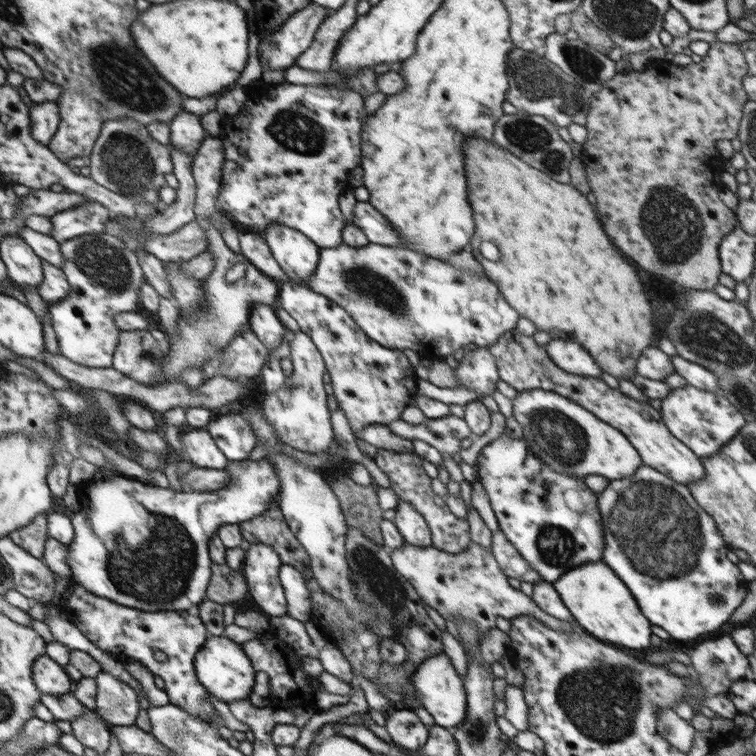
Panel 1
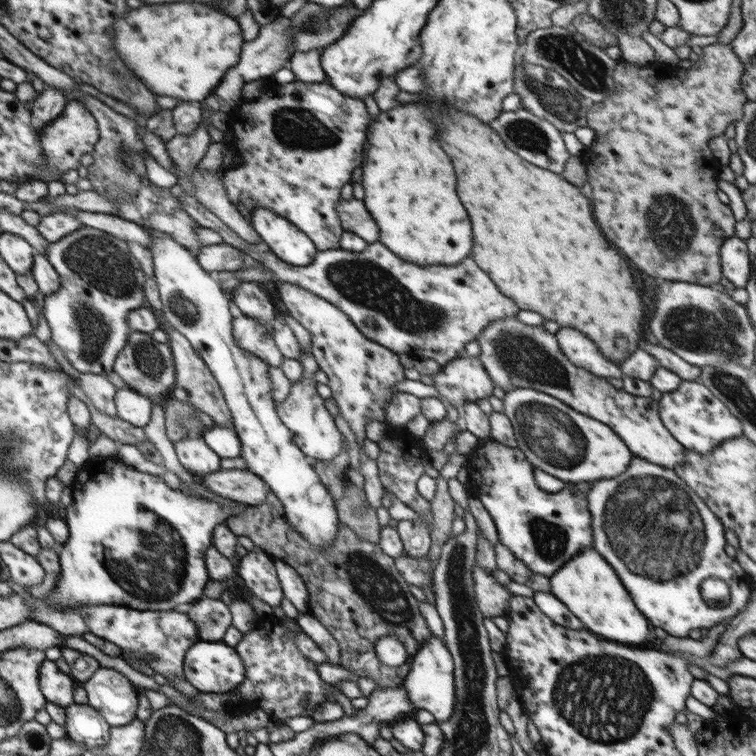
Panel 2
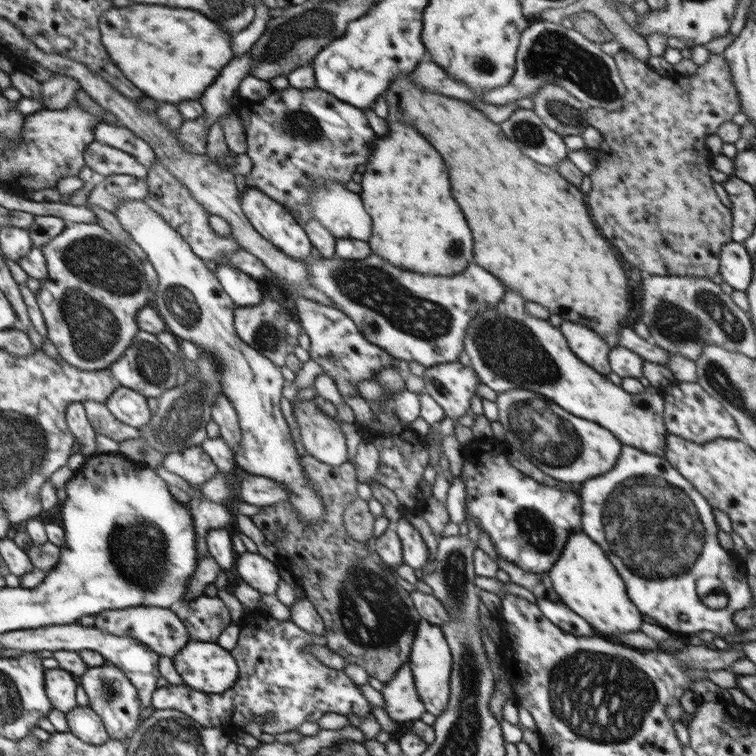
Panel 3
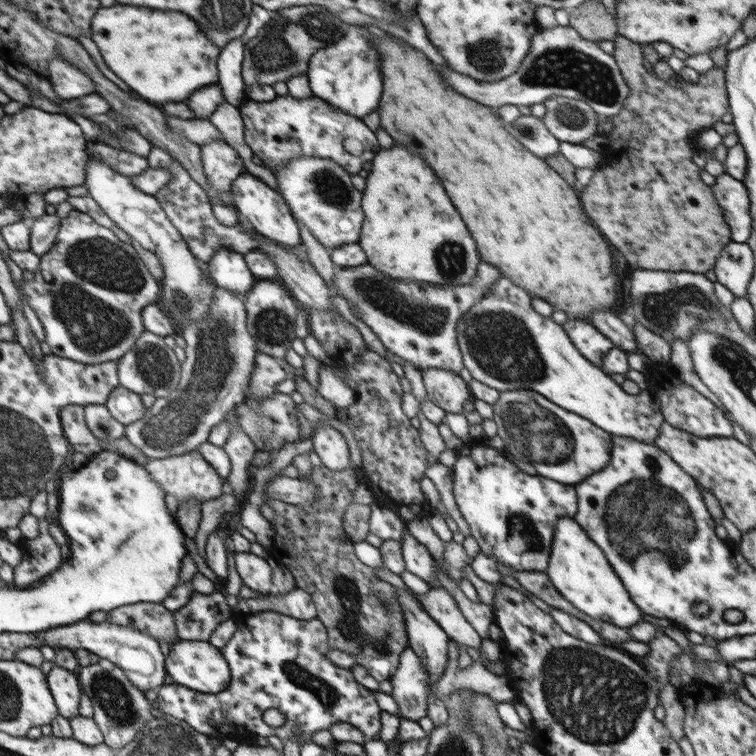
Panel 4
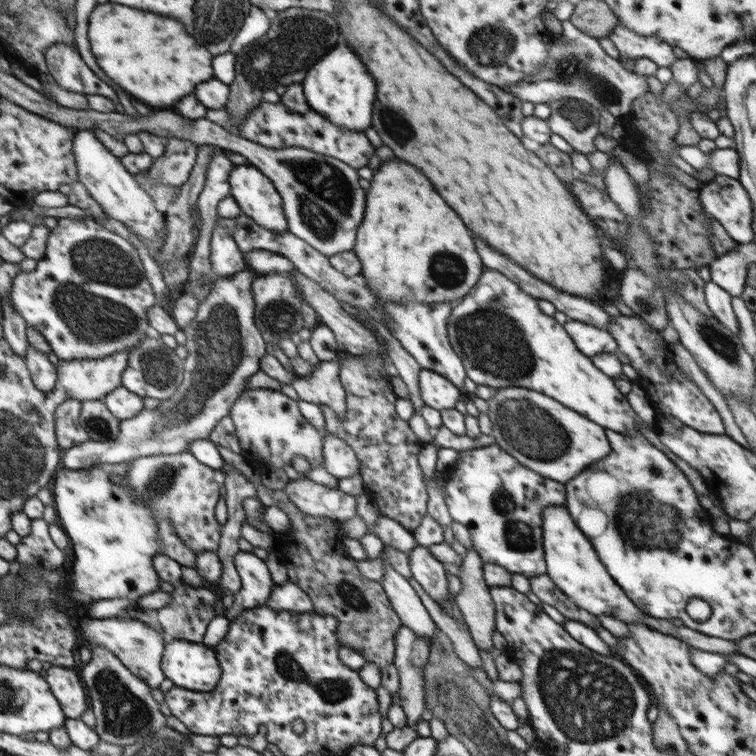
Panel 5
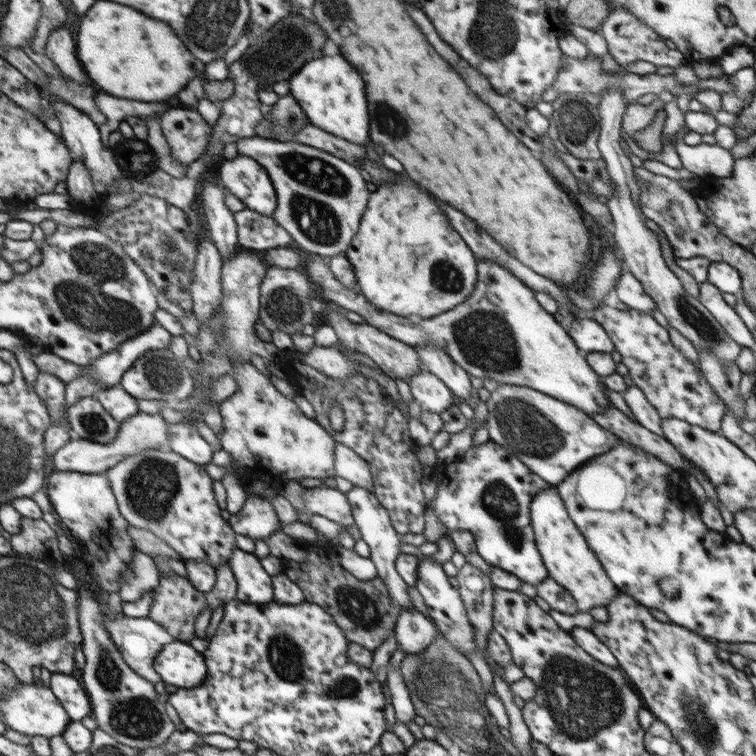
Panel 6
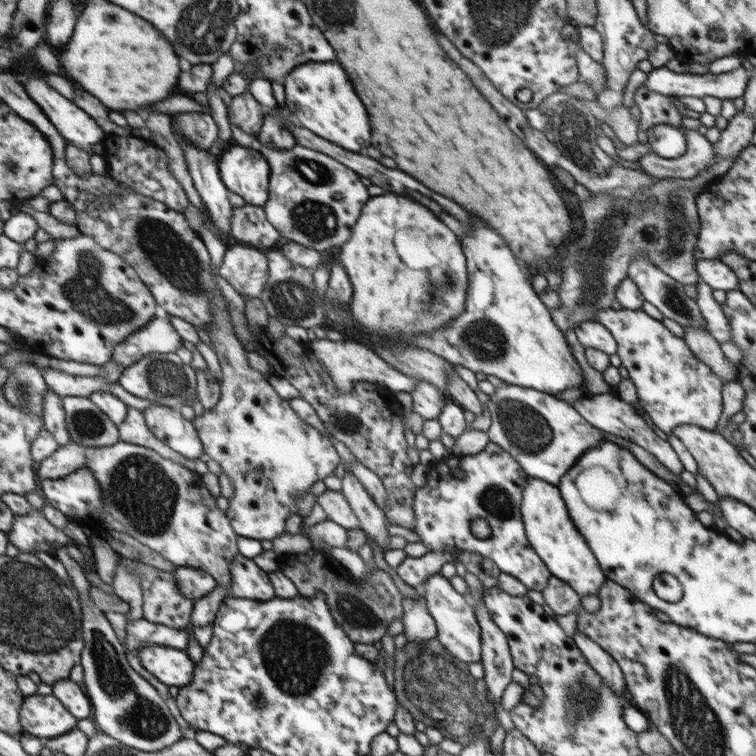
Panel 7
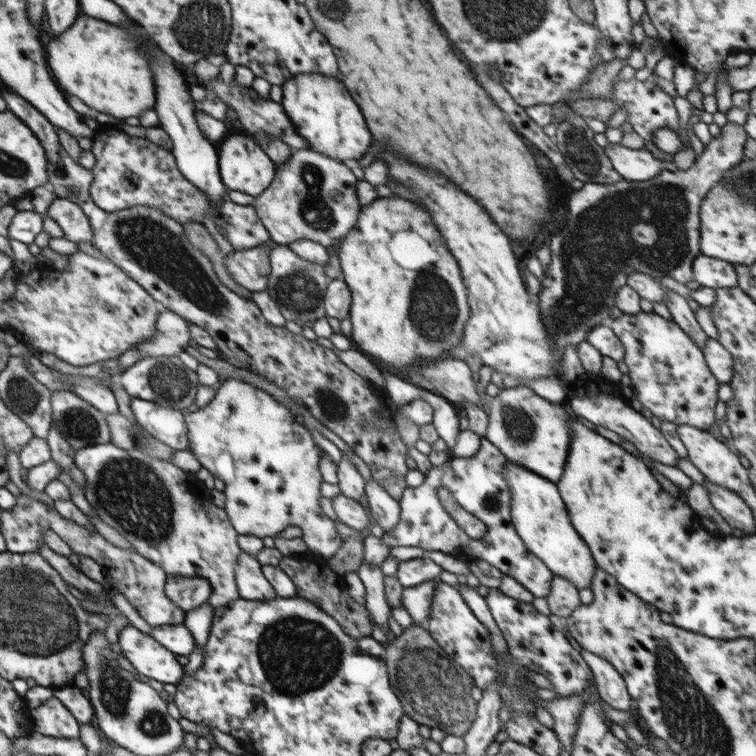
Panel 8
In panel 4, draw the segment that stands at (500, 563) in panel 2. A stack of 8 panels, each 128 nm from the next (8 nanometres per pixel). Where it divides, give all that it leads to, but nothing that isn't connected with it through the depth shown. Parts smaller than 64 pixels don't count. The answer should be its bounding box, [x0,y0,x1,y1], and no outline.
[510,570,633,644]

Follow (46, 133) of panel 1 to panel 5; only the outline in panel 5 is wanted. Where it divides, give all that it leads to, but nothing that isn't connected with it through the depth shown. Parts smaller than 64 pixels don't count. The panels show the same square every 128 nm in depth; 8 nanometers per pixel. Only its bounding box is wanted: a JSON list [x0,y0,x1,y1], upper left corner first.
[45,43,118,102]

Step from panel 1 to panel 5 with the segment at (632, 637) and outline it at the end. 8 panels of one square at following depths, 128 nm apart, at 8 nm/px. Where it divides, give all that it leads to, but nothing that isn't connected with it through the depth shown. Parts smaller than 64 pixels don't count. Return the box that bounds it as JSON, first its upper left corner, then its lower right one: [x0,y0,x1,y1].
[541,506,739,655]

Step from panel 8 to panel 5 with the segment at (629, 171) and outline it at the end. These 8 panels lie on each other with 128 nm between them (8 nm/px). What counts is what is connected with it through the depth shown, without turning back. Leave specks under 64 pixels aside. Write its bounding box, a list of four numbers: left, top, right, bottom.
[679,146,740,180]

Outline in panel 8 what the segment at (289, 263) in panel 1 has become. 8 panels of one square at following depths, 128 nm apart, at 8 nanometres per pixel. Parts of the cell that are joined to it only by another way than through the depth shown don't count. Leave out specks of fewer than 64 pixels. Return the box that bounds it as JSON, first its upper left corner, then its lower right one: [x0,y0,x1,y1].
[217,132,276,198]

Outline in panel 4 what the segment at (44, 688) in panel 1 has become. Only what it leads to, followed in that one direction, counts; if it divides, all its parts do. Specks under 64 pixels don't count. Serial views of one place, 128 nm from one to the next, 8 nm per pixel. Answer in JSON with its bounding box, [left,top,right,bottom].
[47,664,83,719]

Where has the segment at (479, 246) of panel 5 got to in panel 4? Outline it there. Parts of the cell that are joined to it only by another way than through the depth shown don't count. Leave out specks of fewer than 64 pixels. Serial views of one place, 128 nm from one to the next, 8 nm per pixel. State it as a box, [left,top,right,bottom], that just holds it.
[590,312,640,352]

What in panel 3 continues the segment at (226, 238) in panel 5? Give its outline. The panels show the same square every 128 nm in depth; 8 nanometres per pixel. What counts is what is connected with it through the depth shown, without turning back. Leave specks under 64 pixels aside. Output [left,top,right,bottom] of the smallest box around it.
[215,263,262,307]

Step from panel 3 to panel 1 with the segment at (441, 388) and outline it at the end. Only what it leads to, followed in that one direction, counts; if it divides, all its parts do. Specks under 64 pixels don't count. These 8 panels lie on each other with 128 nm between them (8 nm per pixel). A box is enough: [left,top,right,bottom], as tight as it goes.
[455,347,500,396]

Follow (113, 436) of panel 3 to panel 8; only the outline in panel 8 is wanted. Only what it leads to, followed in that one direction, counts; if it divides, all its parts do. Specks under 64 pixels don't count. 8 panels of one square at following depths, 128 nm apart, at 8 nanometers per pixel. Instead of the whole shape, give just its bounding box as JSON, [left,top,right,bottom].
[51,391,110,449]

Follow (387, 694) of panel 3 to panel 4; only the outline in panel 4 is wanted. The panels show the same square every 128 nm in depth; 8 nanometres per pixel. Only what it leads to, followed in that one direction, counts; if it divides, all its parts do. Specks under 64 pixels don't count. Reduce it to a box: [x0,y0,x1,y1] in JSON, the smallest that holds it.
[390,647,430,721]

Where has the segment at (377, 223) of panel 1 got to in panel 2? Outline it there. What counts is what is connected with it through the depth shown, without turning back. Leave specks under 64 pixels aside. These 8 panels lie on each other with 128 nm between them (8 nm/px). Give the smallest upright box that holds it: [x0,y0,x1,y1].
[336,196,380,243]

